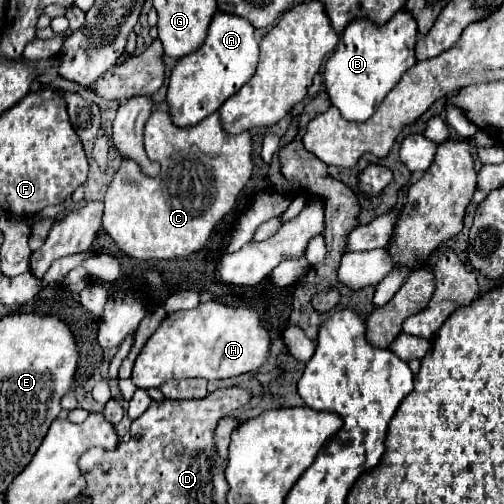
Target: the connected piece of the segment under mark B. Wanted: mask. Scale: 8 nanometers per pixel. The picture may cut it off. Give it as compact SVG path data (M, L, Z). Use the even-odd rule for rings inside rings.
M404 8L398 10L382 26L376 24L376 22L372 22L366 16L364 18L354 18L346 26L346 30L342 32L336 50L330 54L330 58L326 62L324 82L326 82L326 92L330 94L332 106L336 106L346 120L354 120L354 122L368 120L374 114L374 110L380 106L380 102L386 98L386 94L398 84L398 80L402 78L402 74L416 64L416 54L414 54L416 40L418 40L416 20L412 18L412 14L404 14Z

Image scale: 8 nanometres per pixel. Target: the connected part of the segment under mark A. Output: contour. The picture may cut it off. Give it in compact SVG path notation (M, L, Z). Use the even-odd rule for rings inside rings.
M216 12L204 44L178 60L170 74L168 104L172 120L178 126L192 126L216 112L226 98L238 92L254 74L258 64L258 40L254 38L254 26L236 14Z

